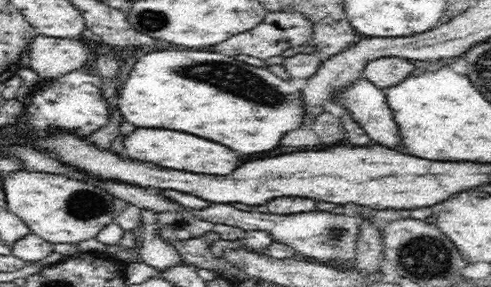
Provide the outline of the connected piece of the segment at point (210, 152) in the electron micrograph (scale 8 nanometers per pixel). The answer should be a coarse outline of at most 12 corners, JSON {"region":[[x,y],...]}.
{"region":[[134,130],[132,160],[226,176],[230,148],[176,130]]}

